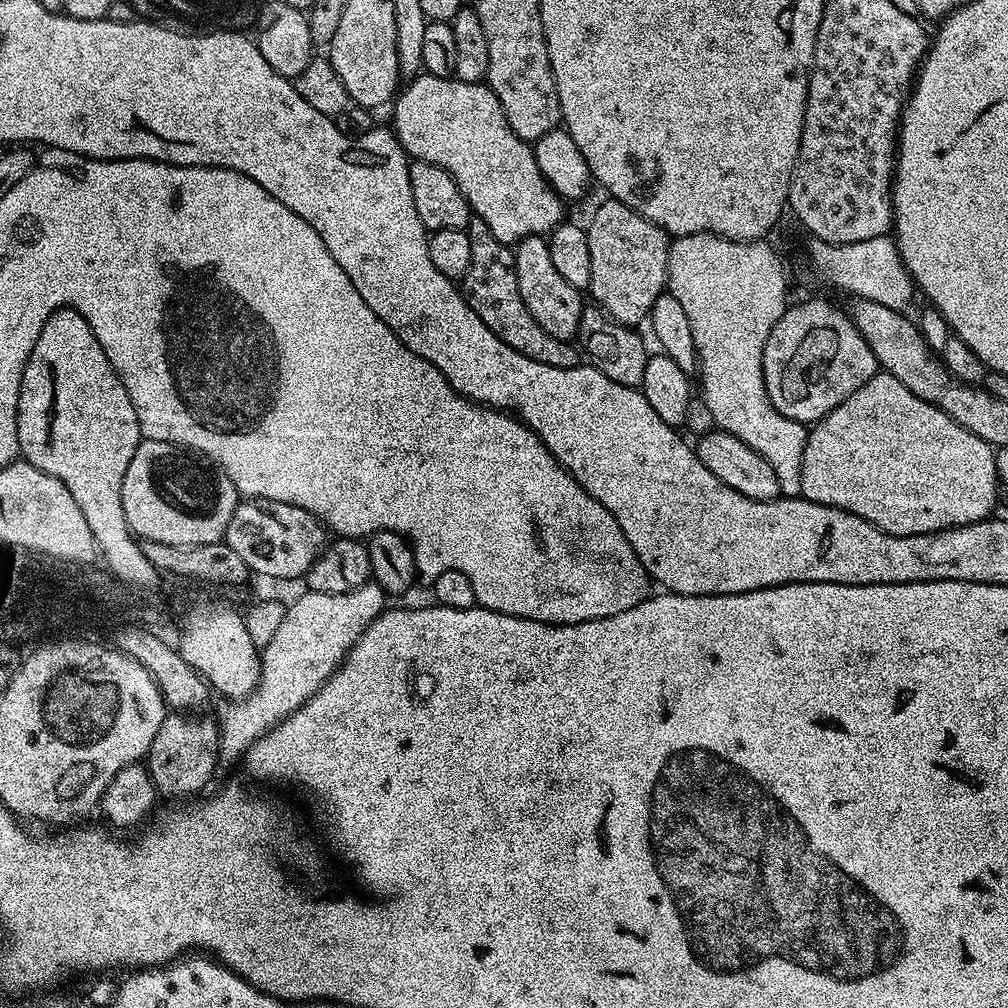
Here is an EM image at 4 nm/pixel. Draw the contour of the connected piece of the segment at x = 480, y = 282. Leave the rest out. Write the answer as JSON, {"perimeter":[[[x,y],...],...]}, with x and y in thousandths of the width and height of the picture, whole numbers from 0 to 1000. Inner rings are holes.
{"perimeter":[[[471,213],[462,229],[466,236],[466,268],[462,268],[460,273],[458,289],[466,308],[470,308],[470,312],[474,312],[474,315],[478,315],[478,319],[482,319],[489,331],[502,339],[502,343],[514,347],[514,351],[522,351],[522,355],[530,355],[530,359],[538,359],[538,363],[572,364],[577,357],[572,342],[542,331],[542,327],[530,319],[530,312],[522,308],[522,300],[518,300],[518,292],[514,288],[511,249],[494,240],[486,224]]]}

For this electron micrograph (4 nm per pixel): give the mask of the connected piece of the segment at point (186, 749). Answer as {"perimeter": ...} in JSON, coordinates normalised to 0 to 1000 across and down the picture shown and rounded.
{"perimeter":[[[198,708],[164,709],[161,720],[157,720],[157,728],[153,728],[153,736],[149,736],[145,751],[145,761],[156,787],[160,791],[168,790],[171,796],[197,791],[201,787],[198,785],[216,765],[217,757],[215,715],[210,712],[201,714]]]}

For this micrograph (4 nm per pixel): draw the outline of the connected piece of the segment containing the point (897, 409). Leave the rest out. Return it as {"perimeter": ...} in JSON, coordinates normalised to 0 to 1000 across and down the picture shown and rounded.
{"perimeter":[[[876,367],[870,368],[839,399],[835,399],[823,411],[819,411],[814,417],[805,422],[802,438],[800,438],[800,450],[796,450],[796,482],[794,492],[799,496],[806,496],[809,500],[822,500],[828,504],[839,506],[843,510],[851,510],[856,516],[862,516],[869,524],[881,528],[885,532],[910,532],[920,528],[934,528],[939,524],[953,524],[955,520],[965,520],[971,516],[979,516],[985,511],[984,503],[988,500],[988,484],[990,485],[990,473],[988,471],[988,450],[983,440],[970,435],[970,431],[962,431],[950,419],[946,419],[933,405],[928,405],[923,399],[911,395],[891,375]]]}

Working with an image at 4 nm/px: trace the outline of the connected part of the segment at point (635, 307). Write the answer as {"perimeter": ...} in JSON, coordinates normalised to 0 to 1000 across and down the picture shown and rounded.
{"perimeter":[[[606,196],[591,206],[587,219],[581,222],[585,240],[585,291],[592,303],[615,321],[635,323],[644,316],[655,291],[660,289],[663,276],[663,243],[665,235],[649,220],[645,220],[628,203]]]}

